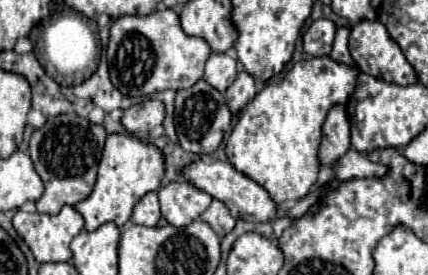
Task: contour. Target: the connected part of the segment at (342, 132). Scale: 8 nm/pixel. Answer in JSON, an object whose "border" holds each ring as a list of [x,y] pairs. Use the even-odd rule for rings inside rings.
{"border":[[[342,105],[330,109],[324,127],[322,127],[322,143],[318,149],[320,165],[332,167],[346,151],[350,149],[350,123]]]}

